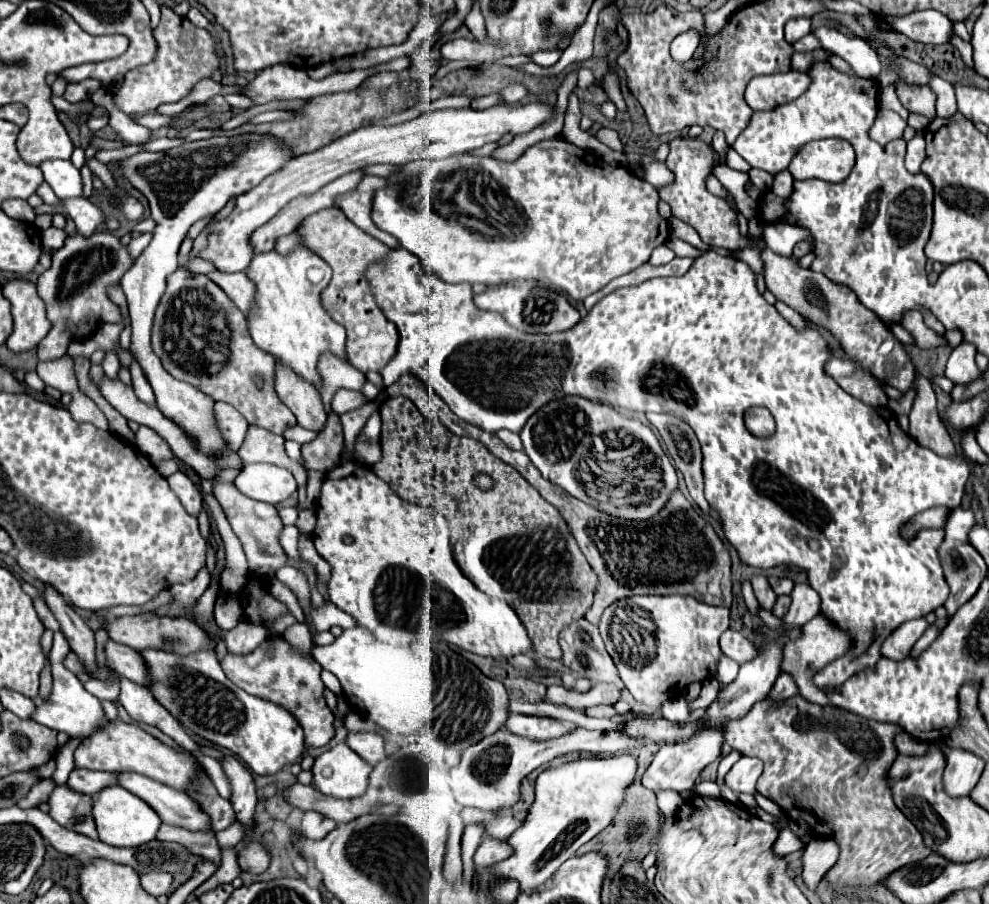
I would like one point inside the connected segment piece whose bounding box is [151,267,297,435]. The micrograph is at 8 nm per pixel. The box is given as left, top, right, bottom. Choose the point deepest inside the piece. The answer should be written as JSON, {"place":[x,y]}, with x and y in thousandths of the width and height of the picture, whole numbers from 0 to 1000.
{"place":[203,375]}

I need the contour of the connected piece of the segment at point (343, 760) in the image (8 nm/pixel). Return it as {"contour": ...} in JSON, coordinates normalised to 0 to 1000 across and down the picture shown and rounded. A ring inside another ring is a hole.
{"contour":[[[345,820],[319,840],[314,855],[314,868],[327,879],[339,884],[359,884],[369,877],[375,848]]]}

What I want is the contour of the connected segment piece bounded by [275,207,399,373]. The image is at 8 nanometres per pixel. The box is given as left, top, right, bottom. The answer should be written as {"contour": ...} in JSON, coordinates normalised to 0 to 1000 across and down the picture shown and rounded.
{"contour":[[[333,229],[321,233],[319,238],[312,238],[298,258],[284,262],[278,275],[284,280],[292,280],[296,278],[296,273],[300,273],[302,267],[310,271],[314,278],[319,278],[325,287],[329,287],[337,298],[337,309],[325,324],[325,333],[333,348],[337,348],[337,353],[351,364],[351,399],[367,413],[383,410],[385,406],[389,406],[389,402],[393,402],[395,393],[399,393],[403,368],[401,362],[395,355],[391,355],[387,344],[381,340],[371,317],[369,295],[377,287],[385,287],[391,273],[379,262],[365,256],[359,247],[355,247],[341,229]]]}

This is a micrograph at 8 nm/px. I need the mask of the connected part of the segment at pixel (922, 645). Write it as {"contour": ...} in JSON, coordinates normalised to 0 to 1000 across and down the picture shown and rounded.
{"contour":[[[939,691],[939,696],[933,700],[933,705],[925,711],[925,716],[923,716],[923,720],[921,720],[921,727],[923,729],[927,729],[943,709],[945,709],[945,705],[949,702],[949,696],[947,694],[943,694],[943,691]]]}

